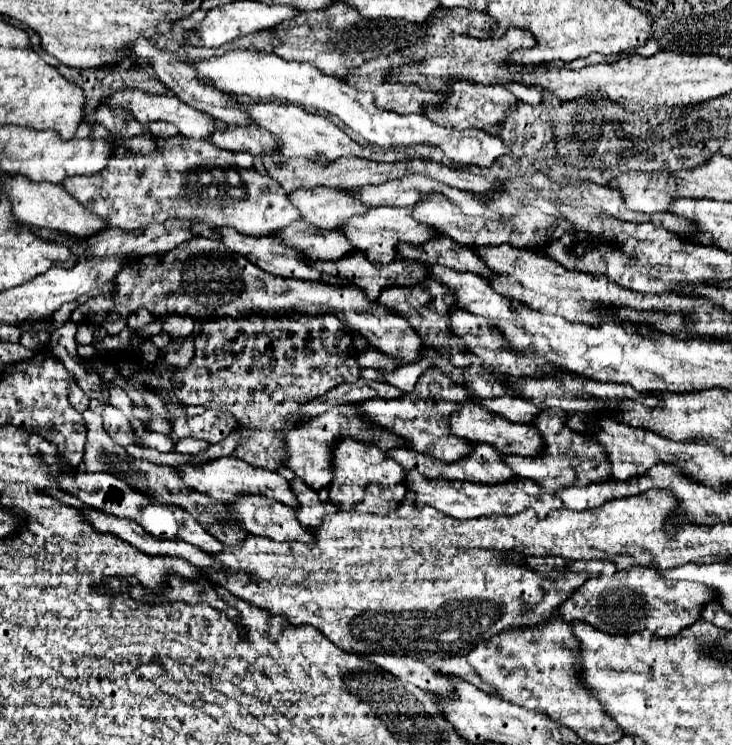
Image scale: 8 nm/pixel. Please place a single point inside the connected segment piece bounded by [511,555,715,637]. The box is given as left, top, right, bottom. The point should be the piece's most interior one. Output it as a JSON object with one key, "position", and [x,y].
{"position":[619,602]}

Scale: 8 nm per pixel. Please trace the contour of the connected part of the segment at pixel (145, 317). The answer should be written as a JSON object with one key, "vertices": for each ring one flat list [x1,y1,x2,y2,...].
{"vertices":[[139,309,139,311,133,311,131,313,131,317,129,317,129,327,131,329,143,329,145,325,149,325,149,323,153,323,155,321,155,317,147,311,147,309]]}

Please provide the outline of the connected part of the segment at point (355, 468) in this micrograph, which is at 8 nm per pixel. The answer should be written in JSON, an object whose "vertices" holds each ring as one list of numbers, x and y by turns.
{"vertices":[[341,437,333,445,333,481,329,485,329,501,341,511,355,513,377,513,385,515,395,509,397,503,405,497,405,471,403,467,389,459,379,447,365,445,351,437]]}

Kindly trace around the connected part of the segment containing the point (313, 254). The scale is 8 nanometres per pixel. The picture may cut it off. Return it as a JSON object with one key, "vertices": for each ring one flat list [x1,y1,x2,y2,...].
{"vertices":[[303,221,291,223,291,227,275,233,275,237,283,239,283,243,291,243,291,247,301,249,309,259,335,261,355,251,341,231,323,231]]}

